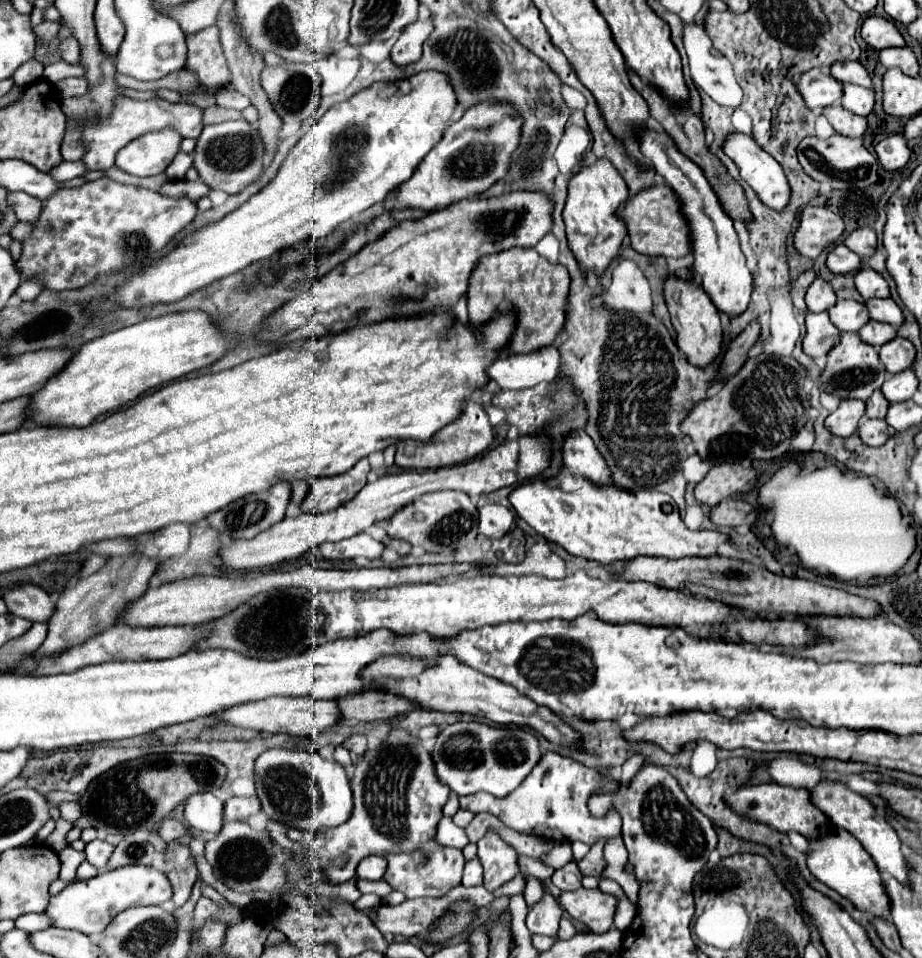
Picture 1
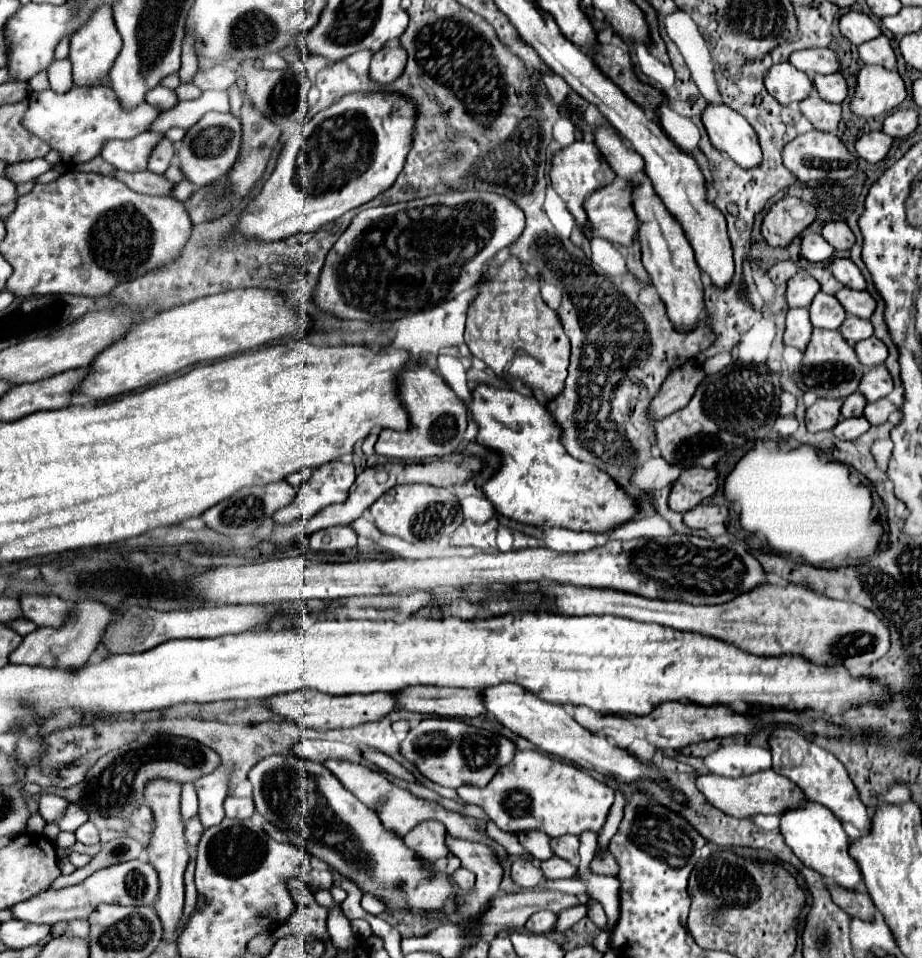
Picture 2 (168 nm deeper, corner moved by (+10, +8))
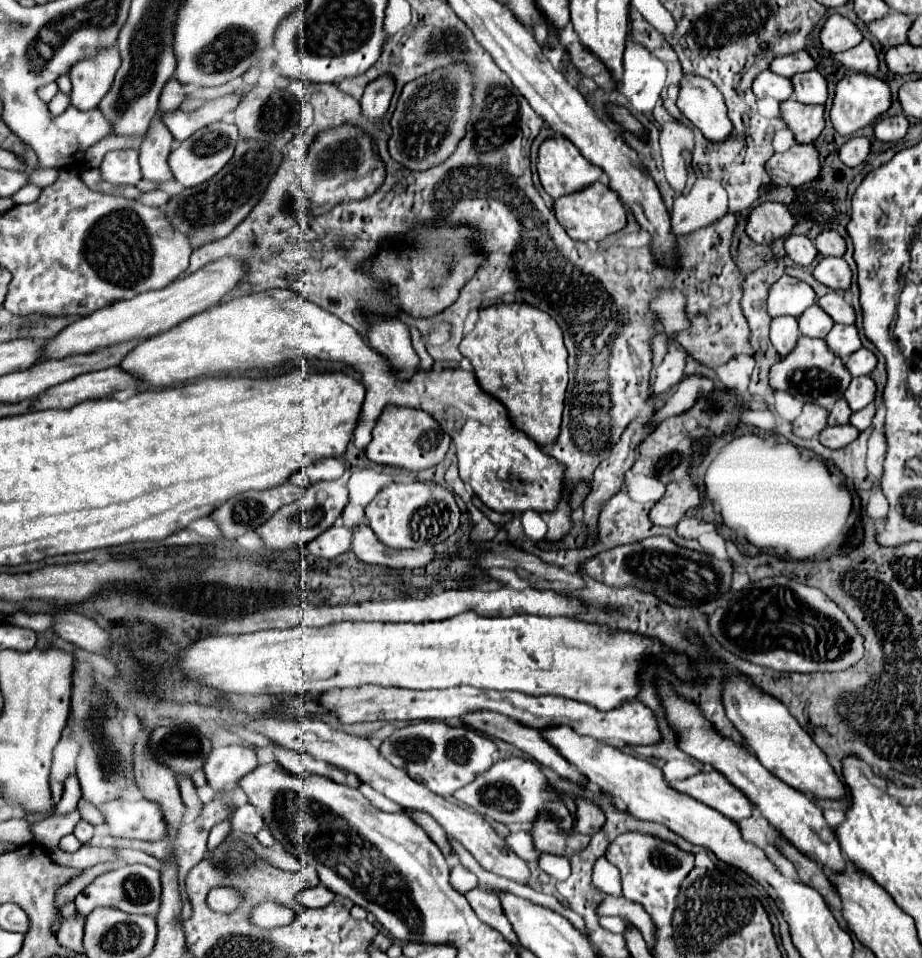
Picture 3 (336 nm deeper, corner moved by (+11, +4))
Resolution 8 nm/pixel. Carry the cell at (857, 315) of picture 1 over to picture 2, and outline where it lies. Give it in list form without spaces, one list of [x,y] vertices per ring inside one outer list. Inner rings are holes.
[[[823,291],[815,295],[809,311],[813,327],[819,329],[839,329],[845,319],[845,309],[841,307],[841,303],[837,303],[837,297],[827,295]]]

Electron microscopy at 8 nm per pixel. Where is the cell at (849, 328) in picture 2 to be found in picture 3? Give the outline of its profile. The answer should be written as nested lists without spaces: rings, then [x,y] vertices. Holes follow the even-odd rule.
[[[834,325],[832,331],[826,335],[826,343],[830,351],[842,359],[846,359],[862,347],[856,325]]]

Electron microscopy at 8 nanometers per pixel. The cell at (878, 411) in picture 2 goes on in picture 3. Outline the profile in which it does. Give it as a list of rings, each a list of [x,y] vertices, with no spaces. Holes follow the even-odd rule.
[[[870,403],[868,407],[864,407],[864,409],[860,409],[860,411],[856,411],[854,415],[852,415],[852,419],[850,419],[850,423],[856,427],[856,429],[860,429],[860,431],[864,431],[864,429],[868,429],[870,425],[872,425],[872,417],[874,417],[874,411],[876,411],[876,407]]]

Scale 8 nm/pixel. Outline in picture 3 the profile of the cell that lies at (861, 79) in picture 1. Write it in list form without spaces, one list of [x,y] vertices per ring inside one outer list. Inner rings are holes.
[[[796,51],[792,55],[784,55],[784,57],[776,57],[768,69],[772,69],[772,73],[782,75],[782,77],[792,77],[796,73],[804,73],[804,71],[812,71],[816,67],[816,61],[808,55],[808,51]]]

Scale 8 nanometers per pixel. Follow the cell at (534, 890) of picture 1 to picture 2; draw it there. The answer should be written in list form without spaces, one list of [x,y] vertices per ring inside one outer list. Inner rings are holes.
[[[603,847],[599,855],[593,857],[591,861],[591,871],[597,875],[609,875],[609,877],[617,877],[619,875],[619,867],[617,861],[609,855],[609,849]]]

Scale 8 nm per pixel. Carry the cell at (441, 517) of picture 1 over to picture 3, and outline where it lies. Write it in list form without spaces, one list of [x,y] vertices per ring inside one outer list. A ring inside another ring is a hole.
[[[390,483],[366,505],[366,517],[376,537],[392,549],[420,549],[446,541],[460,523],[454,493],[432,483]]]

